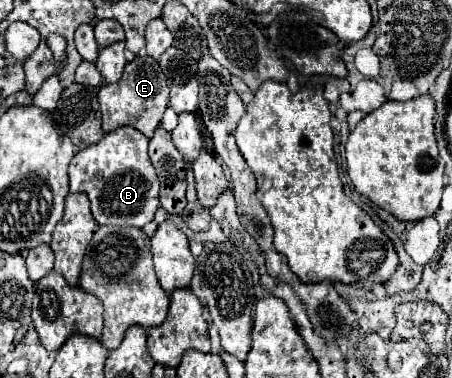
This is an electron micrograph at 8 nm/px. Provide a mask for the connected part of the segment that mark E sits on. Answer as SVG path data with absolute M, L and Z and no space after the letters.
M136 56L132 62L126 64L124 74L118 82L100 86L98 102L100 102L104 132L116 130L118 126L134 126L144 136L152 138L152 132L160 124L162 114L168 106L168 86L166 86L164 72L160 70L158 62L154 58Z

